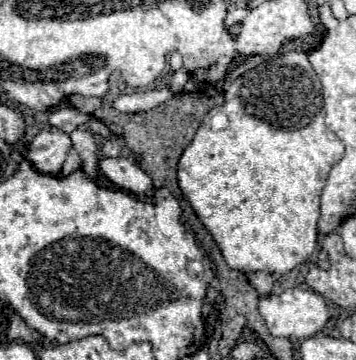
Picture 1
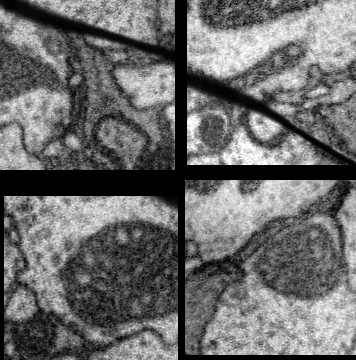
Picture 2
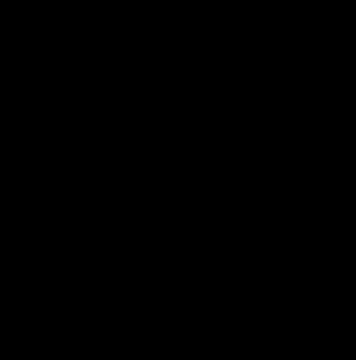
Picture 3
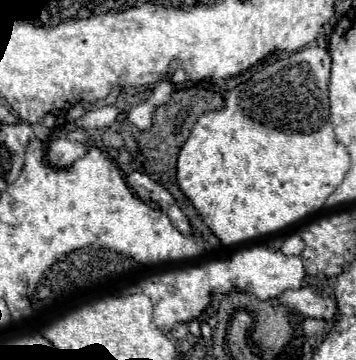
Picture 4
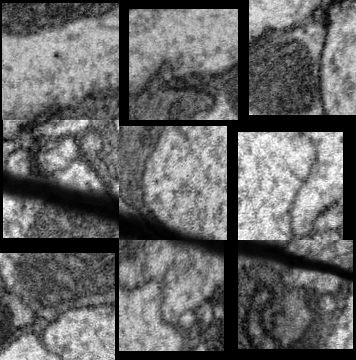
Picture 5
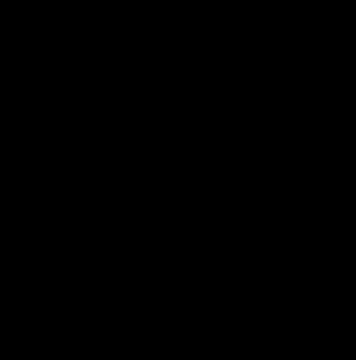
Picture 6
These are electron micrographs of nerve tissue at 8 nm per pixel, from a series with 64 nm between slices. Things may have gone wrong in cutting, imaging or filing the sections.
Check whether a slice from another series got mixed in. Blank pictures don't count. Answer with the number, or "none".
none

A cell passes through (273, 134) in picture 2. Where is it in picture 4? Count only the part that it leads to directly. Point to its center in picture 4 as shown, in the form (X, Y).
(61, 153)

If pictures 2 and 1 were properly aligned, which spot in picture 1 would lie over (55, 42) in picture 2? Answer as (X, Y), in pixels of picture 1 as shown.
(197, 265)

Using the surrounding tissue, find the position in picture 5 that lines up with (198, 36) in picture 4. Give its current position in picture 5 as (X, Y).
(181, 33)

